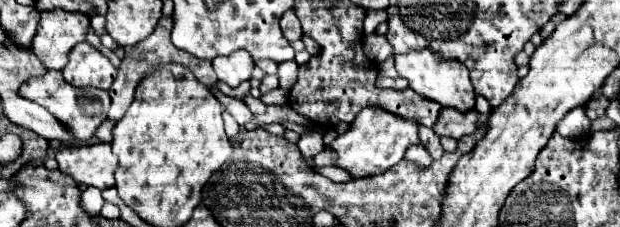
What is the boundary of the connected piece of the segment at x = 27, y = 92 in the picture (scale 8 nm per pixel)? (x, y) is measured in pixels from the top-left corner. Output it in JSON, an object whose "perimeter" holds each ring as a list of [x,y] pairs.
{"perimeter":[[[47,70],[43,76],[37,76],[33,80],[27,80],[21,88],[19,88],[19,94],[27,100],[33,100],[37,102],[39,106],[47,108],[63,126],[67,126],[73,134],[75,140],[79,142],[87,142],[97,126],[107,118],[107,108],[109,108],[109,94],[107,92],[99,92],[99,96],[95,98],[87,98],[87,92],[81,90],[81,88],[73,88],[71,84],[67,84],[63,80],[63,74],[57,72],[57,70]]]}

